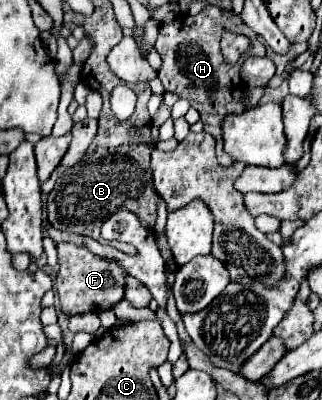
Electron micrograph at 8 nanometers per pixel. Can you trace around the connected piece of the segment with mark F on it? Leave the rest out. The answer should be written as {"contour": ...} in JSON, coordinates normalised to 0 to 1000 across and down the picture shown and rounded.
{"contour":[[[174,608],[174,618],[180,618],[186,673],[168,693],[168,713],[199,783],[236,788],[273,778],[323,778],[323,773],[348,773],[366,753],[385,748],[385,703],[398,683],[366,653],[292,638],[267,613]]]}

